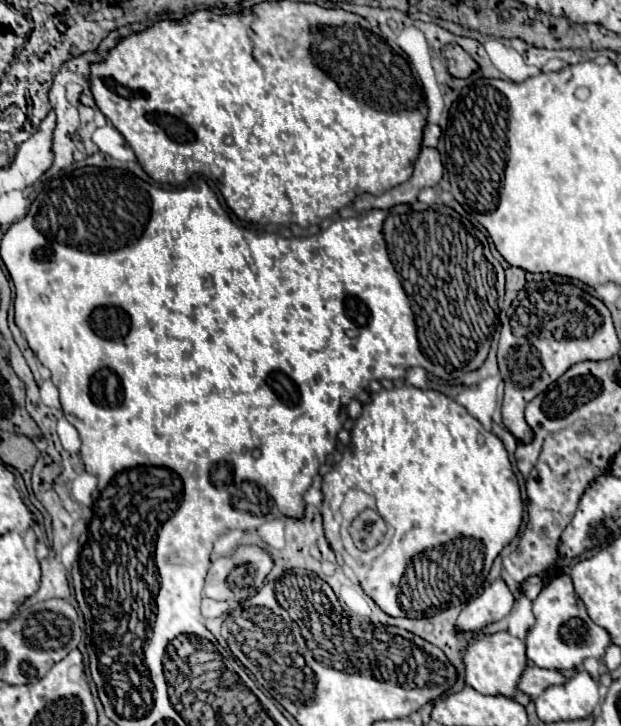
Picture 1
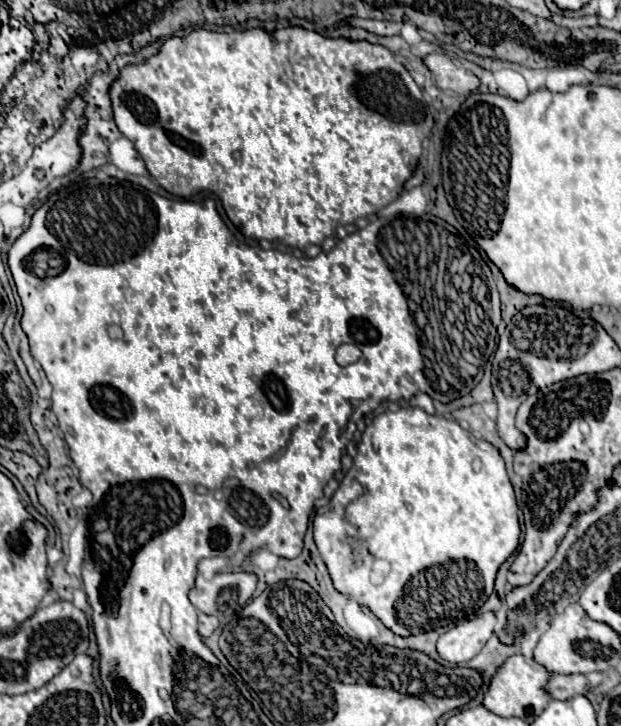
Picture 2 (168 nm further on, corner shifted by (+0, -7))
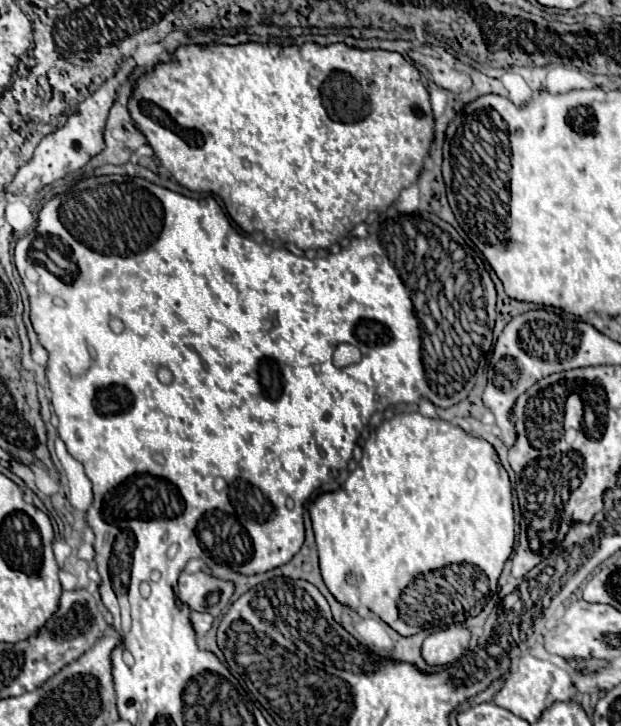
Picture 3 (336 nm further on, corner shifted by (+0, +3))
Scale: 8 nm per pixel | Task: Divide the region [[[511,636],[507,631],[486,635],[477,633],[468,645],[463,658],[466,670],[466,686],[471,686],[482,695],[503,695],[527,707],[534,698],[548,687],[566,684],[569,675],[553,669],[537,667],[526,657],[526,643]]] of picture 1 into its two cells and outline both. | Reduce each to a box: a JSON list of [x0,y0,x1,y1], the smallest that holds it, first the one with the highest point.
[[463,631,533,707],[518,662,568,699]]

